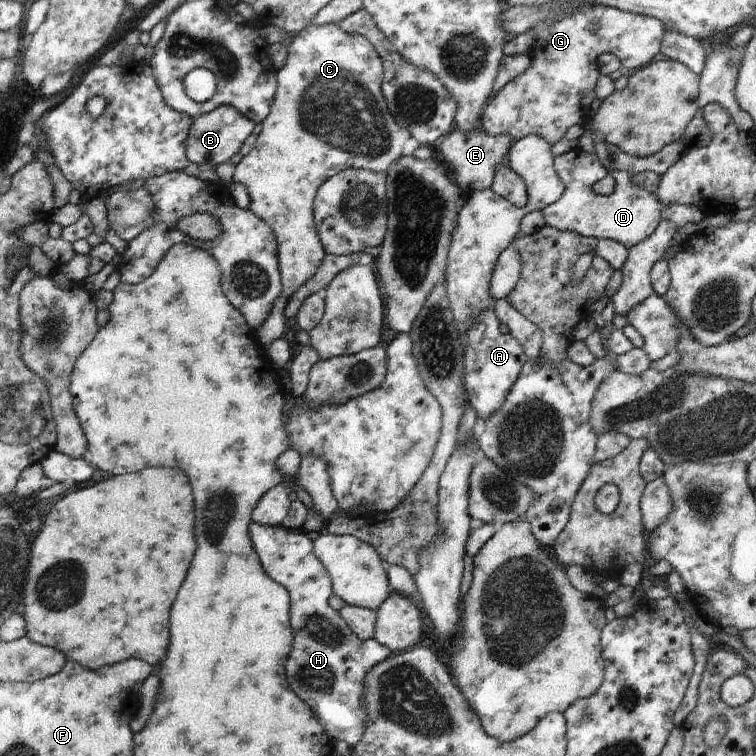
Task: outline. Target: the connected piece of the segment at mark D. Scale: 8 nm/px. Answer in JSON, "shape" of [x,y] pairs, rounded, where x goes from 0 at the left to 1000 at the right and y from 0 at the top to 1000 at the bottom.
{"shape":[[[759,196],[733,208],[733,222],[743,238],[746,254],[733,270],[714,278],[724,298],[735,304],[761,306],[772,313],[810,316],[831,329],[854,317],[870,302],[876,287],[874,270],[866,257],[839,241],[836,235],[839,230],[817,225],[807,228],[813,238],[812,253],[807,258],[794,258],[783,250],[783,246],[804,233],[806,225],[802,225],[787,202]]]}

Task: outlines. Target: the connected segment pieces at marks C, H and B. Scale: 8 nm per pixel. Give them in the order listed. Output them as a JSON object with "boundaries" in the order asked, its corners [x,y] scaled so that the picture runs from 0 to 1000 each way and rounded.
{"boundaries":[[[[407,33],[380,61],[381,73],[376,87],[366,94],[366,118],[357,151],[347,161],[339,193],[311,218],[308,241],[320,243],[331,261],[333,283],[354,295],[368,320],[368,347],[373,389],[362,399],[354,421],[337,438],[340,451],[354,466],[354,458],[376,444],[380,422],[376,418],[381,394],[421,357],[431,333],[418,307],[414,267],[419,251],[431,237],[459,222],[484,224],[509,229],[516,217],[534,204],[534,193],[544,177],[526,167],[504,120],[507,104],[505,78],[479,46],[458,45],[450,33]]],[[[332,689],[329,694],[333,722],[341,733],[347,751],[352,759],[372,772],[384,787],[384,825],[389,837],[389,852],[378,876],[378,899],[381,907],[394,918],[410,939],[415,939],[415,947],[426,958],[431,974],[442,981],[452,979],[467,988],[476,981],[481,971],[484,958],[484,937],[479,929],[479,913],[481,913],[481,892],[500,876],[508,876],[519,865],[511,854],[497,849],[496,844],[479,847],[466,836],[466,832],[455,823],[448,808],[442,807],[434,792],[440,787],[439,770],[431,751],[418,738],[414,728],[414,717],[405,705],[380,704],[373,694],[357,697]]],[[[290,140],[270,153],[255,156],[246,183],[246,206],[250,214],[275,224],[283,224],[294,214],[302,216],[310,204],[317,201],[317,193],[333,177],[336,165],[337,161],[320,153],[307,140]]]]}

